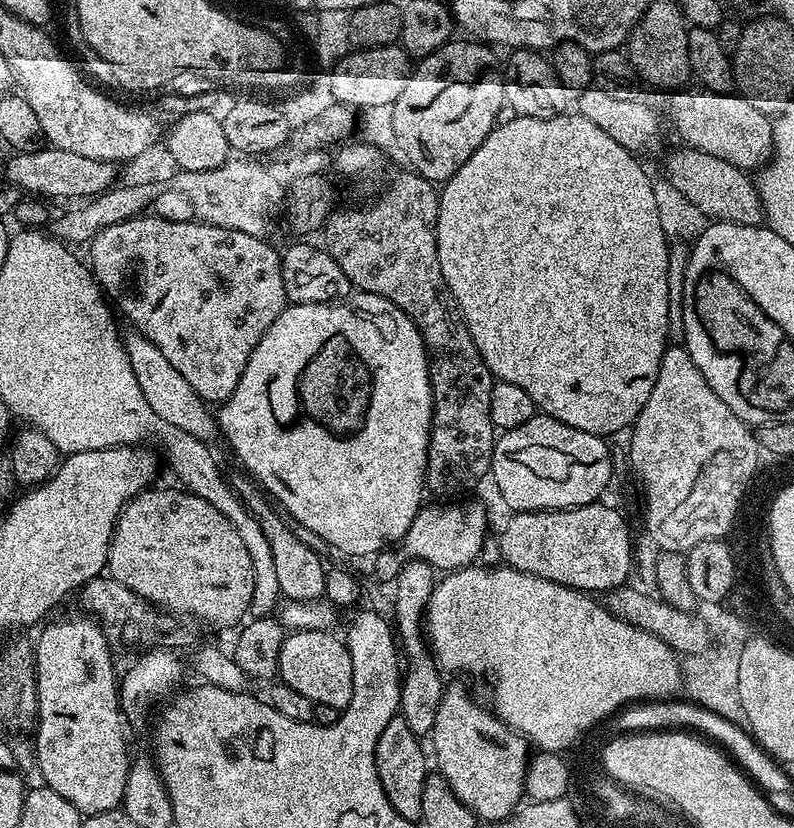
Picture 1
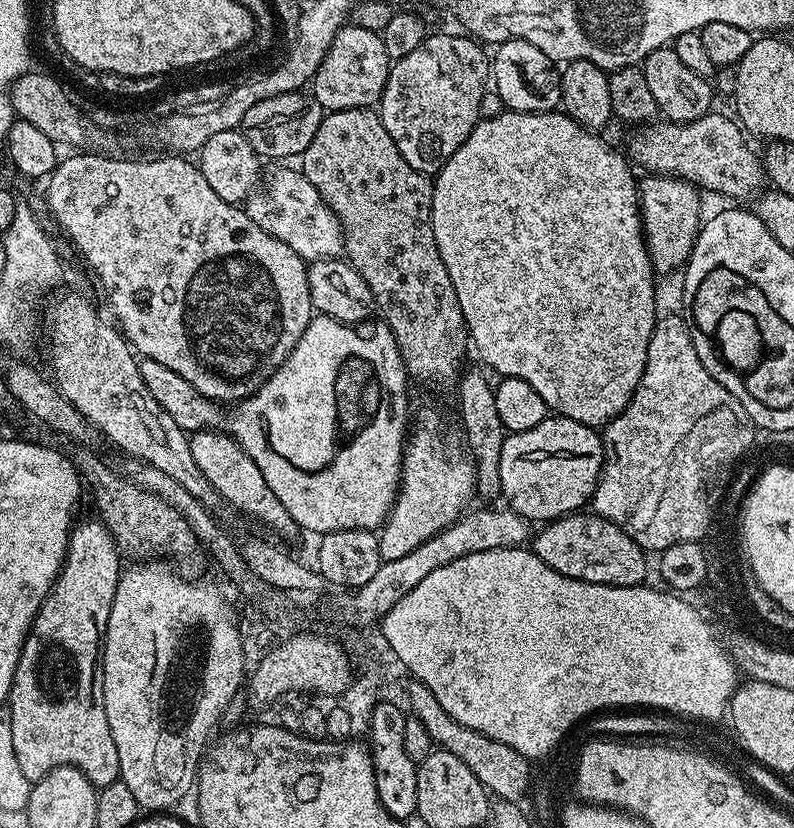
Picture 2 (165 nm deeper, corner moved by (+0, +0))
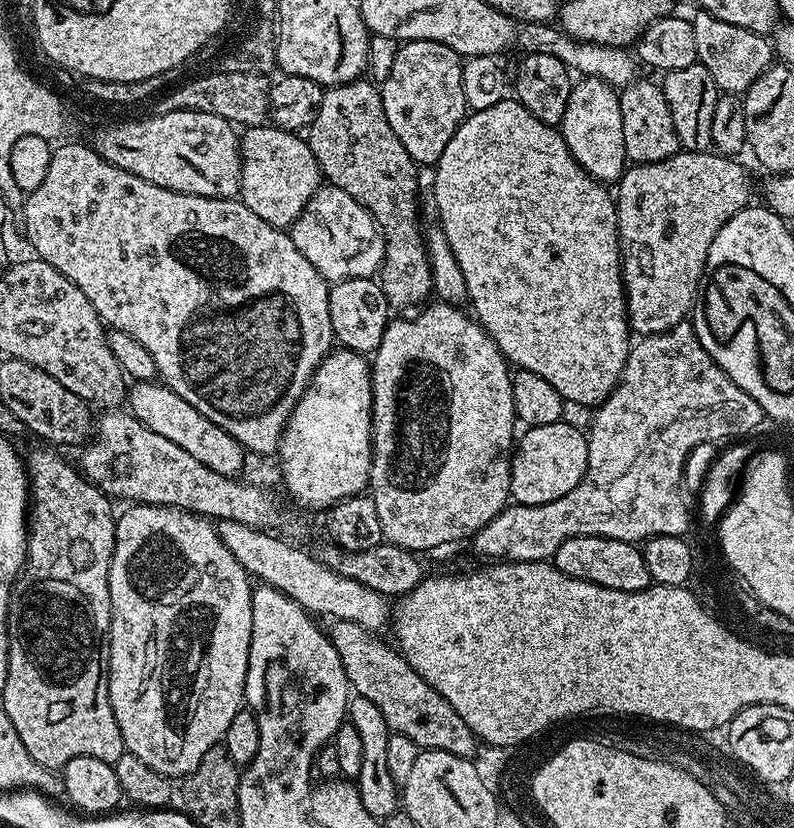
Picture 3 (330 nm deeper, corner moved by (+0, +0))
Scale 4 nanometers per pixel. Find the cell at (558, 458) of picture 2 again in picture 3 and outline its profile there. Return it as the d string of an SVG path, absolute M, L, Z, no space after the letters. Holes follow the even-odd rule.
M557 422L554 424L537 424L529 427L524 437L519 437L512 454L512 473L510 474L511 499L518 504L545 504L554 502L554 498L562 498L562 494L570 494L578 482L586 474L588 465L588 437L579 432L572 424Z

